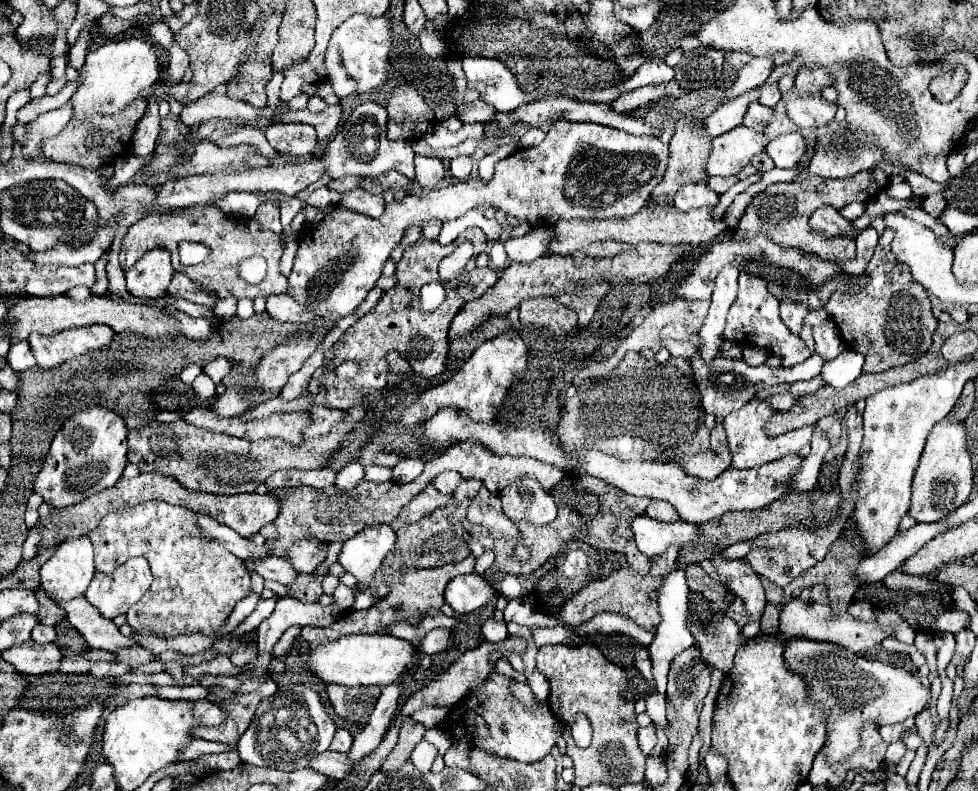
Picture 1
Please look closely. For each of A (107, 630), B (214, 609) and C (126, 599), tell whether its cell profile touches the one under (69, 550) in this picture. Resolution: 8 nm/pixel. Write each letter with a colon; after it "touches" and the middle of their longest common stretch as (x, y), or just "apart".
A: touches (71, 599)
B: touches (93, 551)
C: touches (89, 583)

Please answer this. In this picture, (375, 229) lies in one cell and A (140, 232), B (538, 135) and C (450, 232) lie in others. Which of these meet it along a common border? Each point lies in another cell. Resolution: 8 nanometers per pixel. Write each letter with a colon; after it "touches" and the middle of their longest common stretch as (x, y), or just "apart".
A: touches (287, 285)
B: touches (534, 146)
C: touches (459, 216)

